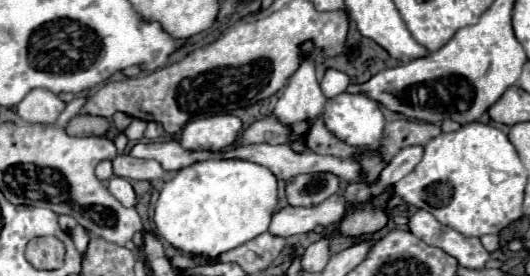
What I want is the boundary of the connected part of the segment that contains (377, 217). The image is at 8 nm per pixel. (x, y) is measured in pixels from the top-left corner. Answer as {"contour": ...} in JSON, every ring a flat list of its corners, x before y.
{"contour":[[391,192,381,194,379,198,373,198,367,206,347,214,347,218,341,220,339,230,347,236,361,236,361,234,373,234,381,230,387,224,385,216,385,202,391,196]]}

